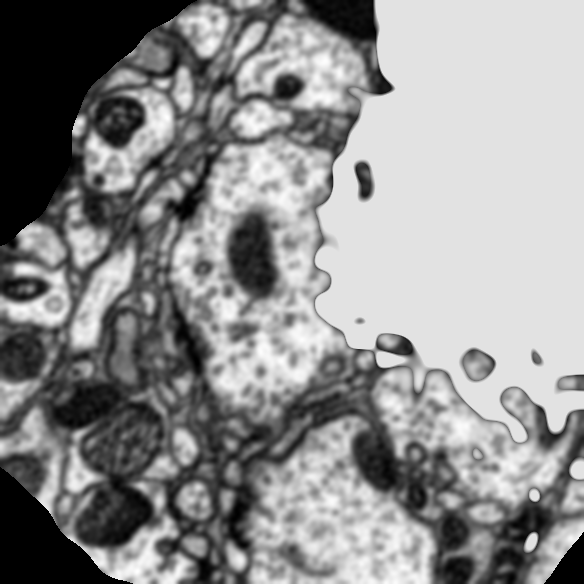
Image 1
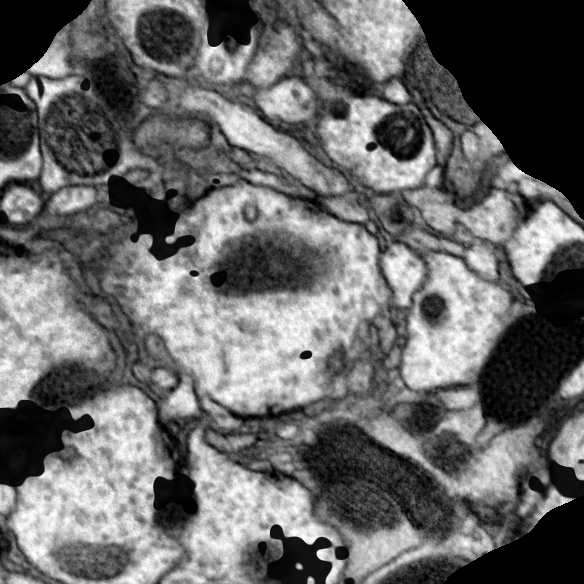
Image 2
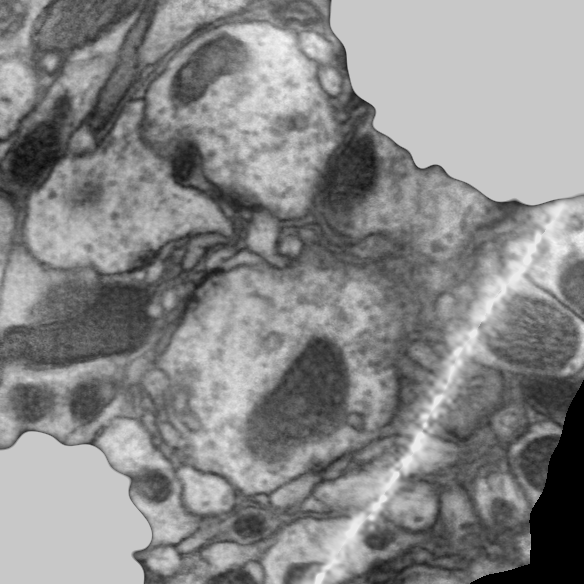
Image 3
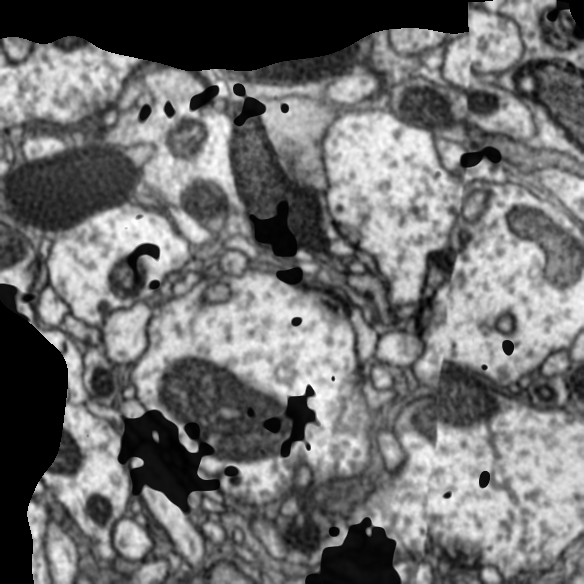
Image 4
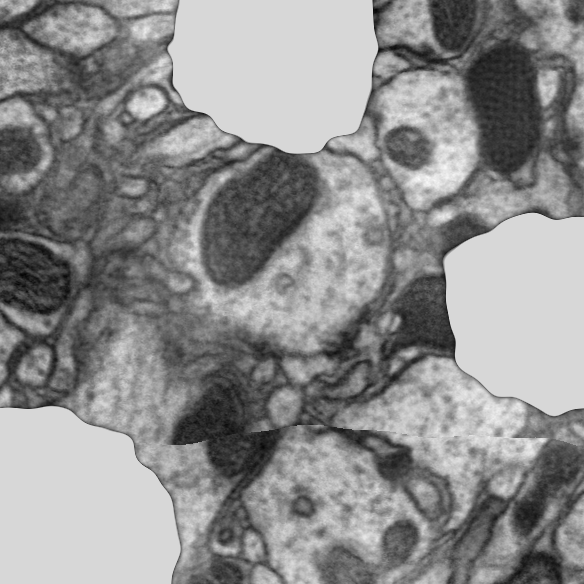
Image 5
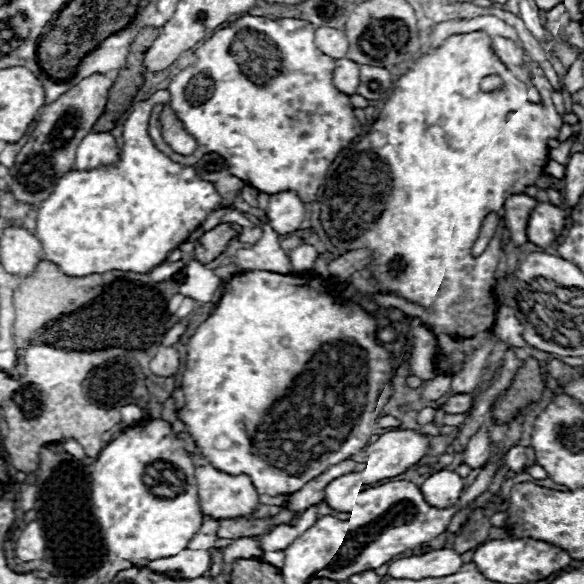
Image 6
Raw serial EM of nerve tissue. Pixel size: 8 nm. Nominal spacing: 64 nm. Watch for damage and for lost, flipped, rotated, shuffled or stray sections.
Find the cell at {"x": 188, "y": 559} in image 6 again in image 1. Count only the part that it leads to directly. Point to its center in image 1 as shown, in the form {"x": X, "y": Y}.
{"x": 248, "y": 39}

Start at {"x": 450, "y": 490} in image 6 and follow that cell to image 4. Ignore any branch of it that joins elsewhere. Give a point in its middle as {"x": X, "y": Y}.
{"x": 132, "y": 543}

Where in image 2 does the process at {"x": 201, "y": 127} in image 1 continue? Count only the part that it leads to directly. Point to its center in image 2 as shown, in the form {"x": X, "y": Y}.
{"x": 396, "y": 216}

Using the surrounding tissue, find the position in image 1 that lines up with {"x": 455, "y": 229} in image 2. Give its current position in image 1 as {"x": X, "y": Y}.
{"x": 214, "y": 63}

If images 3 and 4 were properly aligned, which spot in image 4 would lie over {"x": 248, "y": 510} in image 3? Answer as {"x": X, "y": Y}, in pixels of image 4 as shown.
{"x": 117, "y": 380}

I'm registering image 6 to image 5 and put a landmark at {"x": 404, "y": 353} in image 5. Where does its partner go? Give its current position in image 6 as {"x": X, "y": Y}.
{"x": 165, "y": 272}

